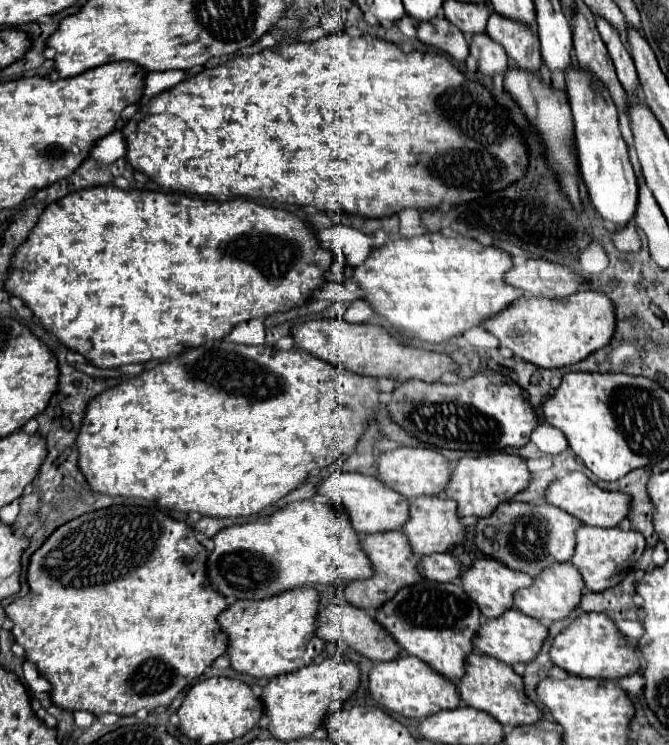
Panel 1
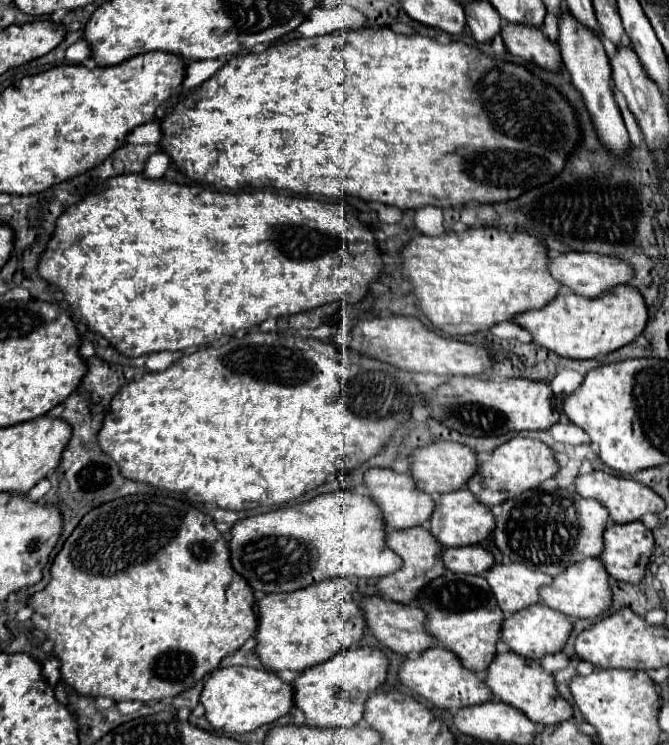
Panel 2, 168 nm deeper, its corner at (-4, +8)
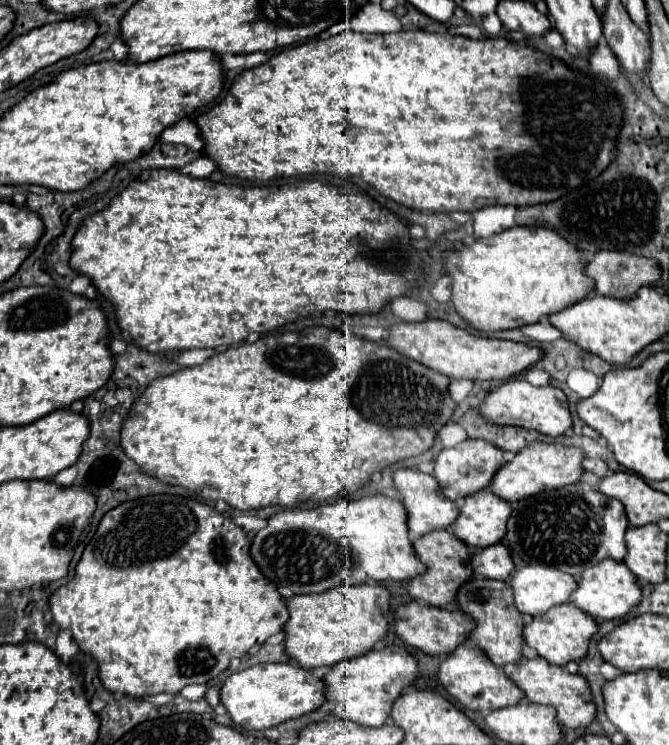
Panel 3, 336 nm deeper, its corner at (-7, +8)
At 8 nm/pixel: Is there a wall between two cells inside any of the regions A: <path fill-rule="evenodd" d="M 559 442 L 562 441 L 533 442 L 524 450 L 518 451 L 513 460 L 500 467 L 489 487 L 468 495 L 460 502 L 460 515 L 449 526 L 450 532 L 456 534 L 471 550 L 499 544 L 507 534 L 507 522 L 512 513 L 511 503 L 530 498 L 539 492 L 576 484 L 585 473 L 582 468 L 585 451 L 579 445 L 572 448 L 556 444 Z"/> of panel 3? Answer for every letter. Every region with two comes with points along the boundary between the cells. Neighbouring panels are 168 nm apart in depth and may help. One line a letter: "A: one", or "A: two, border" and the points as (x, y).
A: two, border (489, 486), (497, 495), (510, 503)

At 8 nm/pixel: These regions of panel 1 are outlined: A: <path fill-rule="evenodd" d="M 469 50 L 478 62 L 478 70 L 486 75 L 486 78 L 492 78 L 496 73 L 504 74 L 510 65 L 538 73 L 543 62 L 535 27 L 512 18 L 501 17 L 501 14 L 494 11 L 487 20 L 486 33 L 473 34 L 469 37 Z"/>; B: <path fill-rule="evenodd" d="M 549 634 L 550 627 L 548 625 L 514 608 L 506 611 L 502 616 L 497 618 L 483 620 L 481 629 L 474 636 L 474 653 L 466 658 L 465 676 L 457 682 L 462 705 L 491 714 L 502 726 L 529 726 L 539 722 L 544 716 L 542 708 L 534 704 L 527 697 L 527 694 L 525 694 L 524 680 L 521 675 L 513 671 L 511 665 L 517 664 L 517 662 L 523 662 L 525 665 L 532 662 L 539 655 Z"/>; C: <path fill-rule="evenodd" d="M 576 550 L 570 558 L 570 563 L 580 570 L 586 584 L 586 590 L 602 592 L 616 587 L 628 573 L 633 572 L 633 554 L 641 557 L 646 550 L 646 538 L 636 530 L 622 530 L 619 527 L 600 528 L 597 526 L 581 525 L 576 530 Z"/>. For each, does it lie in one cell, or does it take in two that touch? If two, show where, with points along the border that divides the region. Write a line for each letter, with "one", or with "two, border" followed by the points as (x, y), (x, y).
A: two, border (486, 33), (503, 48), (510, 64)
B: two, border (474, 653), (484, 653), (510, 665)
C: one

